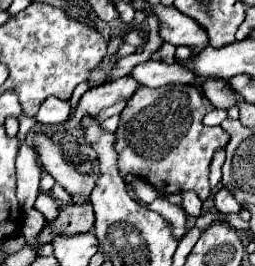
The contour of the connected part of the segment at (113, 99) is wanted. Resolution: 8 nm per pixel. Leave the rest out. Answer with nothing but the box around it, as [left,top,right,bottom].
[61,76,139,128]

